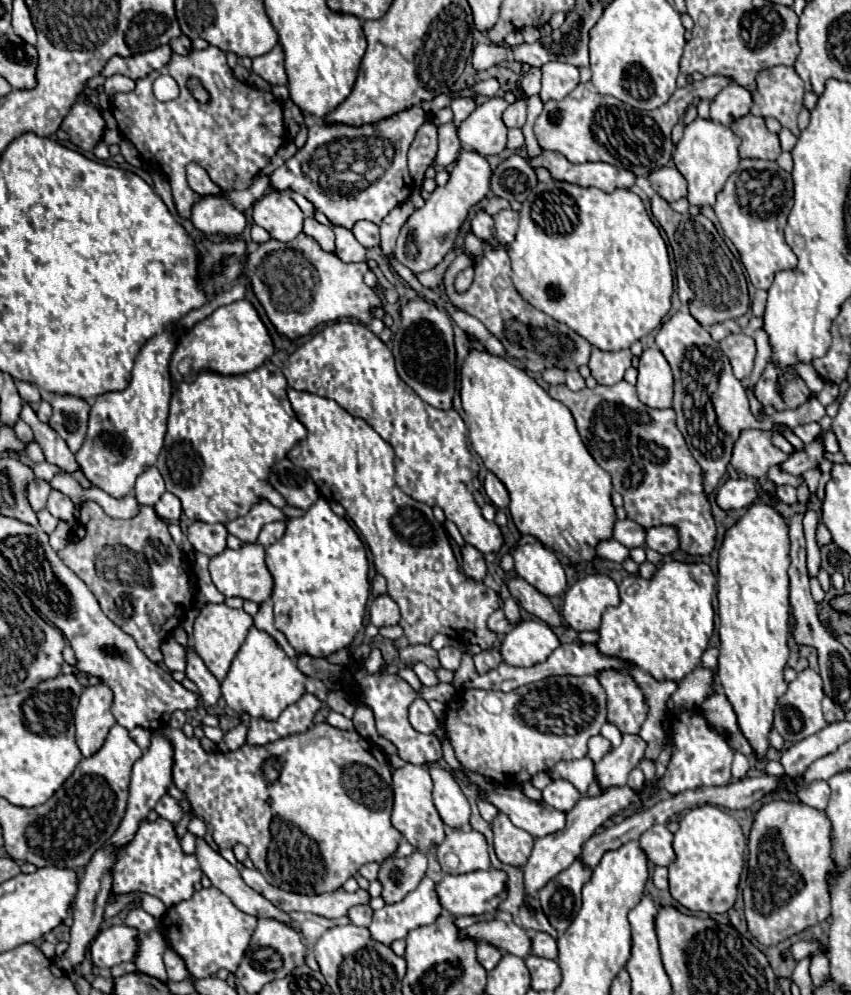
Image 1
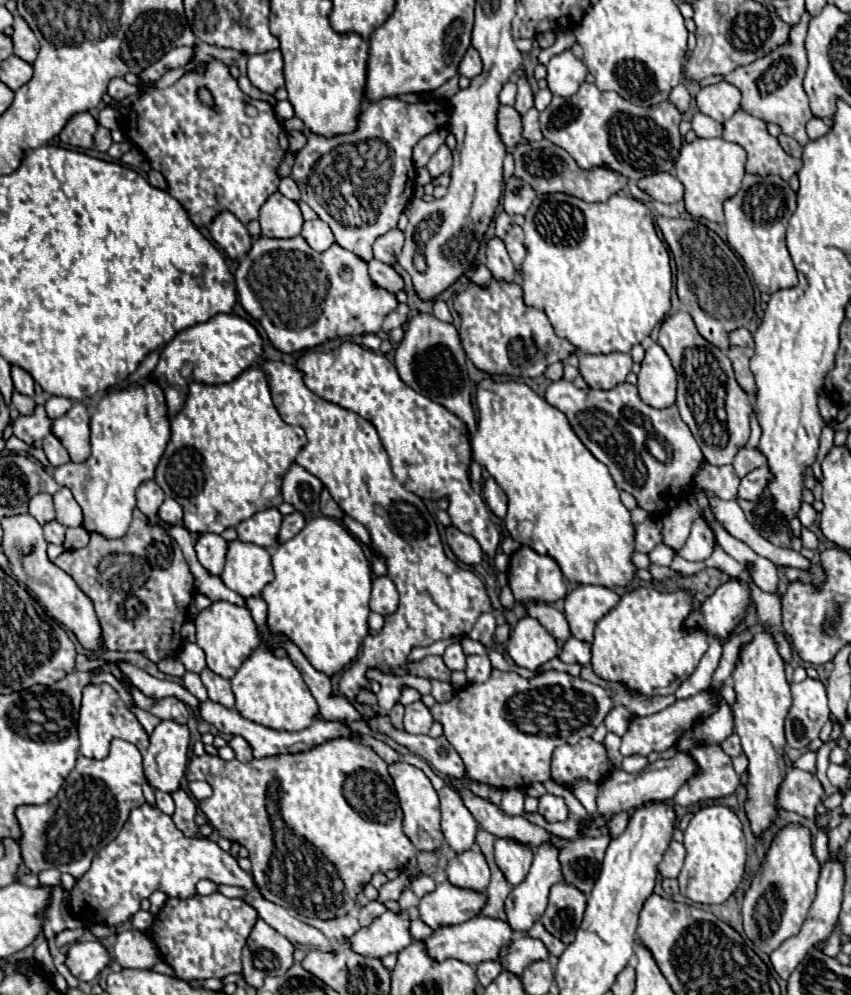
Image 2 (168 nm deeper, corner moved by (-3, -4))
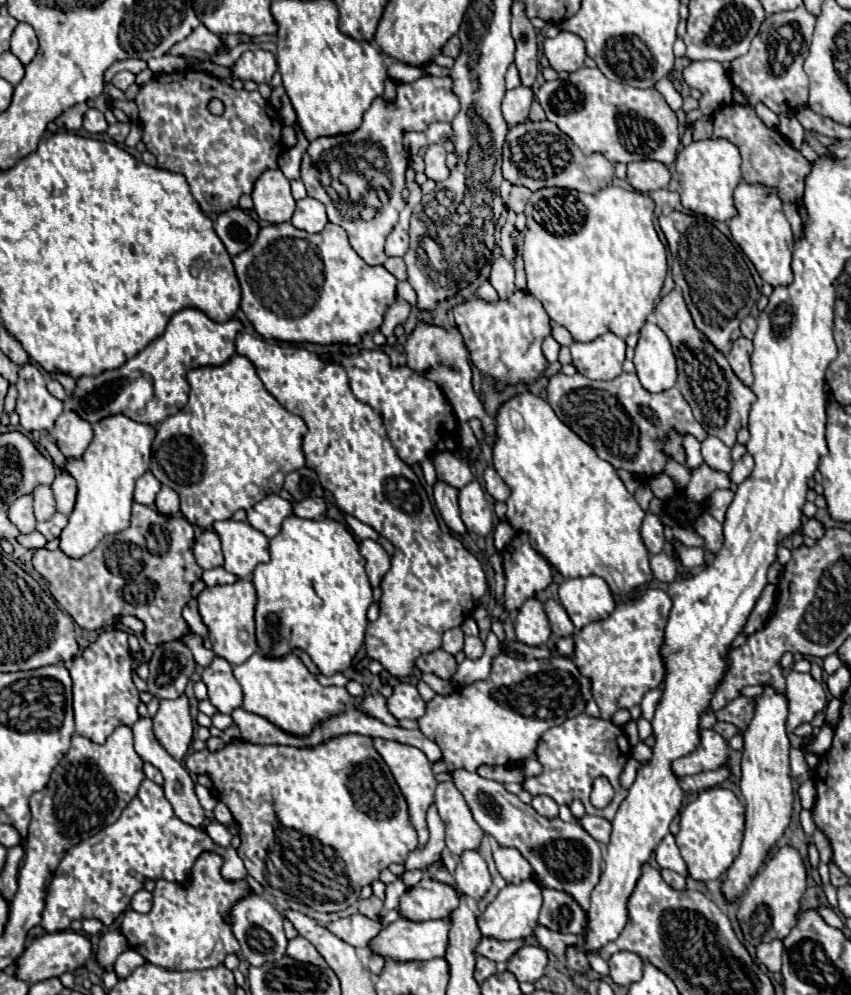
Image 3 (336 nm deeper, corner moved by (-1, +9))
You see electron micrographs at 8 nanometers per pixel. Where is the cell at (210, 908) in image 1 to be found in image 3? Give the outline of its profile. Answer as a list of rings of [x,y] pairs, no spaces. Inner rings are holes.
[[[204,853],[196,863],[194,863],[194,877],[190,885],[180,885],[180,883],[170,883],[164,879],[156,881],[154,889],[154,901],[150,913],[142,914],[136,911],[126,911],[124,921],[122,921],[122,931],[134,951],[144,955],[148,963],[154,963],[164,969],[172,971],[186,971],[186,969],[210,969],[220,965],[228,955],[238,955],[240,953],[240,943],[236,937],[232,937],[232,925],[228,925],[228,909],[244,897],[244,893],[254,893],[252,887],[240,879],[240,881],[224,881],[220,875],[222,867],[222,855],[218,853]]]

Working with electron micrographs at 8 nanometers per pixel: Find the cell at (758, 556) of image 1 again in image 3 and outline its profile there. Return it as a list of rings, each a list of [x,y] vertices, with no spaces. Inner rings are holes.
[[[764,685],[764,691],[754,697],[754,717],[742,731],[744,751],[742,751],[740,791],[746,807],[746,833],[742,841],[742,851],[732,863],[732,867],[726,871],[726,879],[722,883],[722,891],[730,901],[746,891],[748,883],[762,867],[768,849],[780,839],[780,835],[790,823],[794,789],[788,761],[790,743],[786,737],[786,715],[788,715],[786,693],[774,689],[772,685]]]

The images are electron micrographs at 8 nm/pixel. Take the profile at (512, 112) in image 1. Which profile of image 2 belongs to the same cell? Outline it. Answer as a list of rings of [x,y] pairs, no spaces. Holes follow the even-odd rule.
[[[522,74],[522,76],[516,80],[516,84],[518,84],[518,94],[516,94],[516,104],[514,104],[514,108],[516,108],[520,114],[526,114],[528,108],[532,108],[532,104],[534,104],[534,88],[530,86],[526,74]]]

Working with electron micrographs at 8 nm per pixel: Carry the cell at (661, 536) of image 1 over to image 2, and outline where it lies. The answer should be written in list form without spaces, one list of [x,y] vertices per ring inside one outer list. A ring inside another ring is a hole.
[[[684,498],[682,502],[678,502],[678,506],[662,518],[664,544],[668,544],[670,548],[674,548],[678,552],[690,534],[692,522],[698,518],[704,518],[704,512],[696,504],[696,500]]]

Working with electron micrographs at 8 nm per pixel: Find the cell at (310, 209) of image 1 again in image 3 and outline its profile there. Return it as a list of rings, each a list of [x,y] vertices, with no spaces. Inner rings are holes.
[[[294,123],[292,125],[292,129],[296,131],[296,137],[298,137],[298,143],[292,147],[292,149],[288,149],[288,151],[284,151],[282,155],[280,155],[280,161],[278,161],[278,165],[280,165],[280,171],[286,175],[286,179],[300,179],[300,159],[302,159],[302,155],[304,155],[304,151],[306,151],[306,147],[308,147],[308,139],[304,137],[304,133],[302,133],[302,129],[300,129],[300,125],[298,123]]]

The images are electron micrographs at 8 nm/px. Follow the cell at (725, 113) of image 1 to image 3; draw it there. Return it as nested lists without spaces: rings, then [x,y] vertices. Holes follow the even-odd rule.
[[[692,61],[684,69],[684,81],[702,93],[700,111],[714,115],[724,105],[732,103],[734,85],[728,71],[718,61]]]

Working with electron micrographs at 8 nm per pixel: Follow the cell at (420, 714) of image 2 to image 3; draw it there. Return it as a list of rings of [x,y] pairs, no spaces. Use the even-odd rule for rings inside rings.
[[[400,683],[394,687],[392,697],[388,699],[388,711],[396,719],[420,719],[426,711],[426,703],[420,697],[416,685]]]

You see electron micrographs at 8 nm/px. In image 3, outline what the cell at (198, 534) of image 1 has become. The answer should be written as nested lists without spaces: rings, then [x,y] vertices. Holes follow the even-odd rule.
[[[204,531],[194,541],[194,557],[202,569],[214,569],[224,563],[220,537],[214,531]]]

